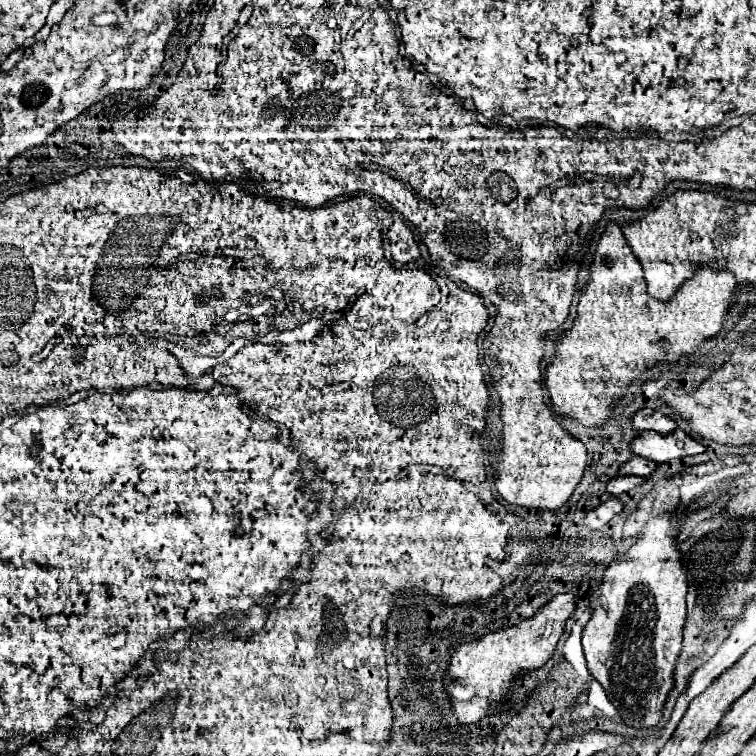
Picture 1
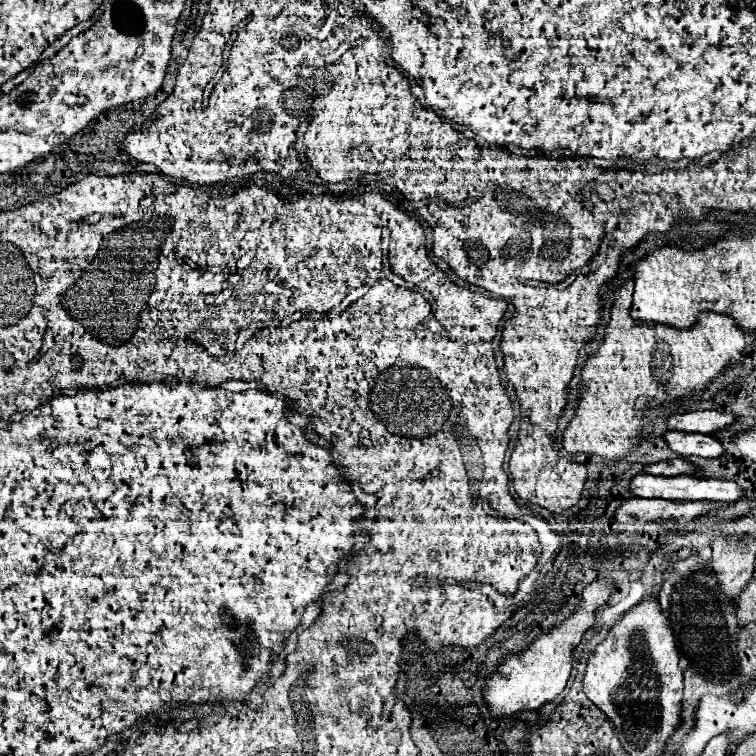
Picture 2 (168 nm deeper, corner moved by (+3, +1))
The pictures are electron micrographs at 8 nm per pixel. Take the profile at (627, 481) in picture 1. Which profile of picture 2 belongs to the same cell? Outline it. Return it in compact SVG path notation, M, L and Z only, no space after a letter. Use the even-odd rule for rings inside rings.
M641 473L629 483L635 497L657 497L669 501L739 501L745 497L743 489L733 481L699 479L693 475L647 475Z

